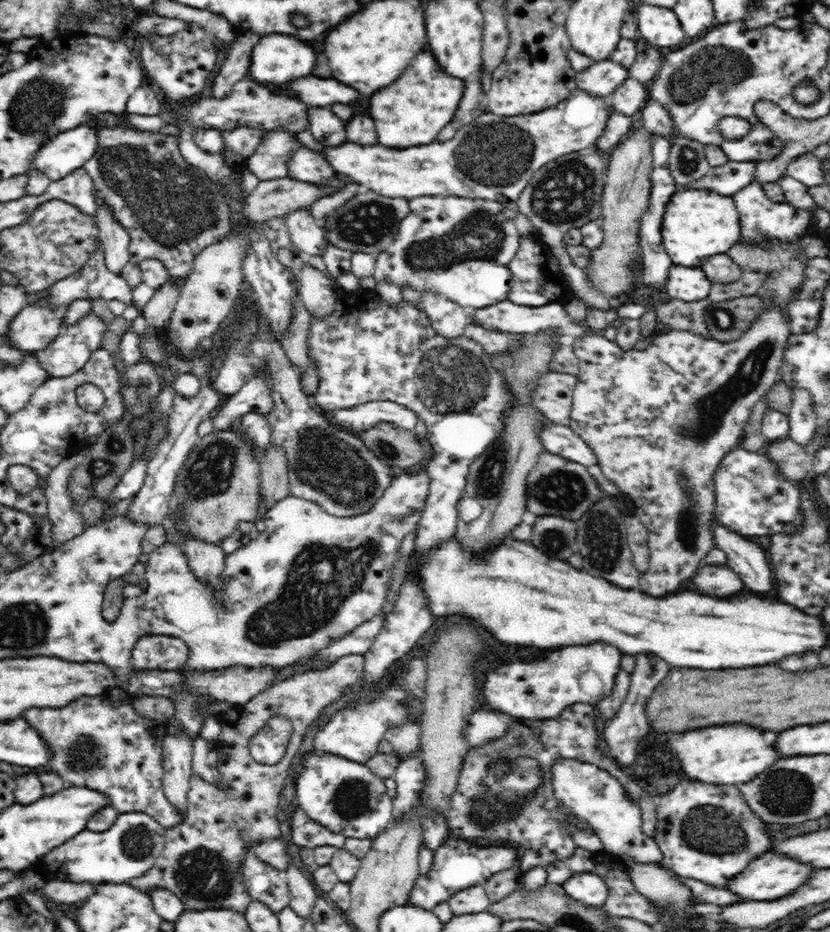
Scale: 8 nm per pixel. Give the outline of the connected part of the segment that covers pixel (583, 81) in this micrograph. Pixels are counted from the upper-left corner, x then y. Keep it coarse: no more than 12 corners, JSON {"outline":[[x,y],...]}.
{"outline":[[610,59],[576,72],[578,89],[608,98],[629,69]]}

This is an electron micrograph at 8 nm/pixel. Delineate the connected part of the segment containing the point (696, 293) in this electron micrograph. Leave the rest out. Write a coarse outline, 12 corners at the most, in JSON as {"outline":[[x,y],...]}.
{"outline":[[701,268],[667,274],[666,293],[685,302],[707,298],[713,284]]}

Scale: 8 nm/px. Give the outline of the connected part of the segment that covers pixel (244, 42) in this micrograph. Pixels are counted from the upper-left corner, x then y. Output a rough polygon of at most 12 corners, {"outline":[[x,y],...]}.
{"outline":[[238,31],[212,86],[224,98],[249,78],[258,34]]}

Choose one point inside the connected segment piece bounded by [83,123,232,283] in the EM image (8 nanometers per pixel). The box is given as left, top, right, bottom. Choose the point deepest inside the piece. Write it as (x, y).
(171, 210)

